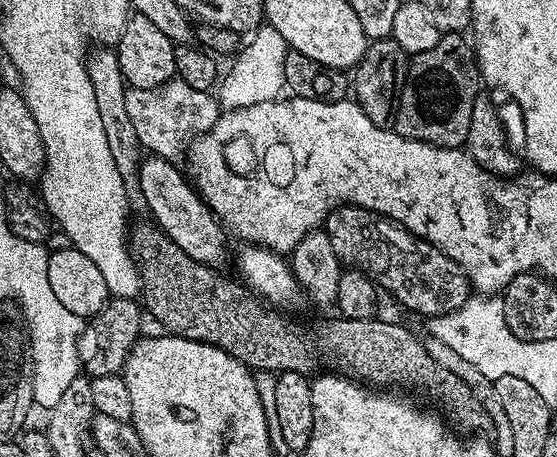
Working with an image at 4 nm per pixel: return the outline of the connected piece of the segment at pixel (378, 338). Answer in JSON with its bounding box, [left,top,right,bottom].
[128,220,489,429]

